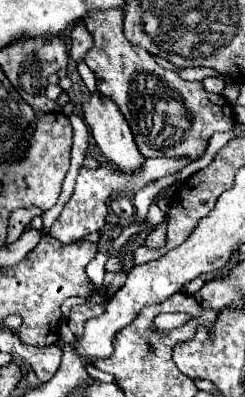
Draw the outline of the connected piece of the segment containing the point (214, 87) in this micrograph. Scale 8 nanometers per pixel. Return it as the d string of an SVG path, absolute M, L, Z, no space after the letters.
M219 76L207 77L204 80L202 80L202 84L208 92L219 94L219 95L223 93L223 90L226 86L223 79Z

